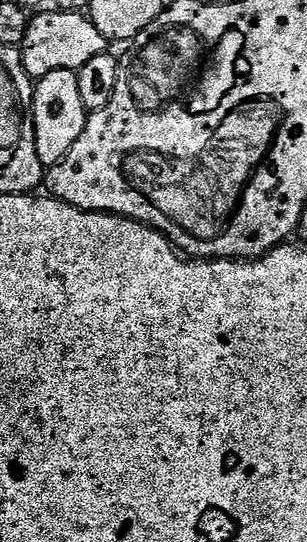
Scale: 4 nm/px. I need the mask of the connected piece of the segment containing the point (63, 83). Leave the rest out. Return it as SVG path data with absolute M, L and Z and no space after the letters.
M58 69L35 80L32 93L32 116L34 117L34 141L38 145L38 161L44 168L58 165L70 153L74 141L82 137L90 112L84 108L82 92L78 90L78 74Z

